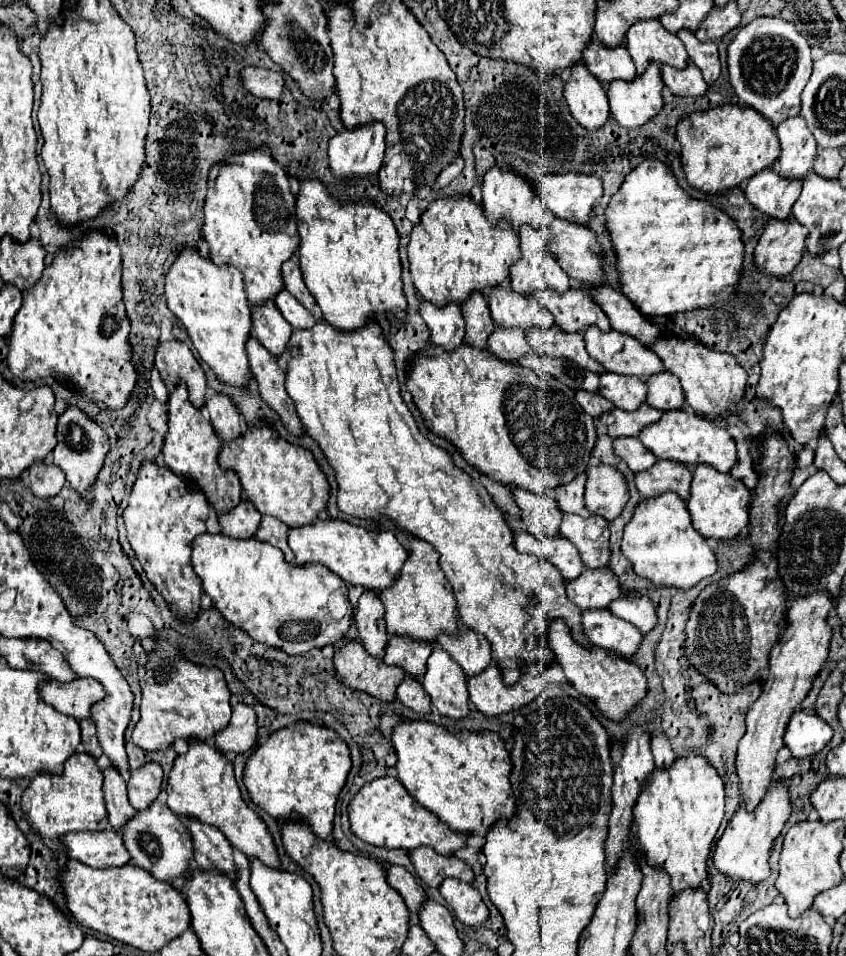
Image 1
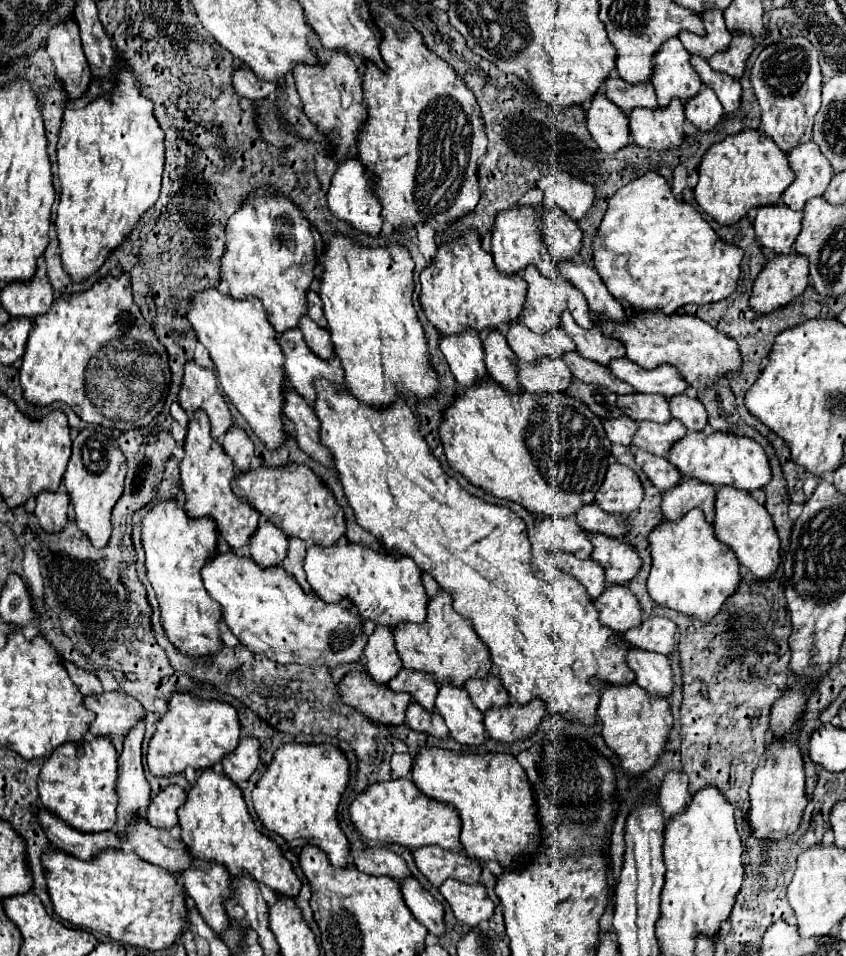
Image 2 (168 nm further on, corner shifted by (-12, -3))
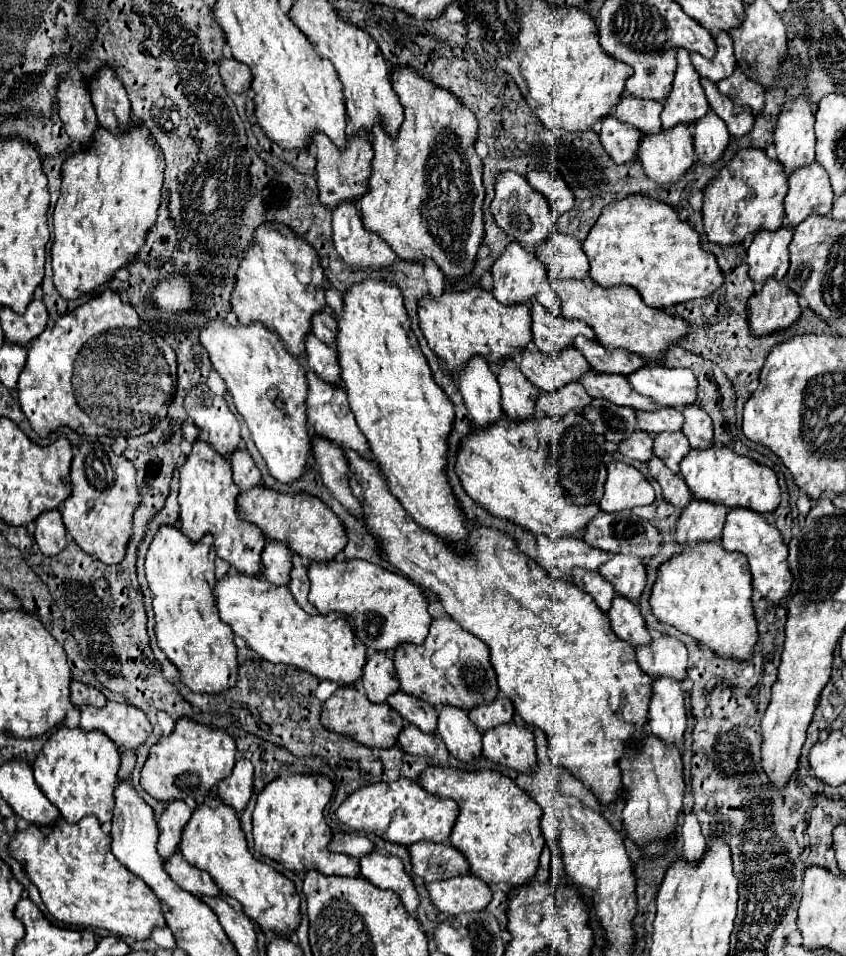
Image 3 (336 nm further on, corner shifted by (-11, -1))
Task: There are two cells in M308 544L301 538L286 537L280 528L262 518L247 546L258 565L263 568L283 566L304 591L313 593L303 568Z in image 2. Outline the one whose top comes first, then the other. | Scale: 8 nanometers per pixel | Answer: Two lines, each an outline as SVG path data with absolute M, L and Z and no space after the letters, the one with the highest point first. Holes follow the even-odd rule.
M261 519L247 544L250 556L263 568L281 565L287 555L288 537L267 519Z
M288 537L287 555L284 557L281 566L283 566L285 572L294 576L294 579L298 581L304 591L313 593L303 568L308 544L309 542L301 540L301 538Z

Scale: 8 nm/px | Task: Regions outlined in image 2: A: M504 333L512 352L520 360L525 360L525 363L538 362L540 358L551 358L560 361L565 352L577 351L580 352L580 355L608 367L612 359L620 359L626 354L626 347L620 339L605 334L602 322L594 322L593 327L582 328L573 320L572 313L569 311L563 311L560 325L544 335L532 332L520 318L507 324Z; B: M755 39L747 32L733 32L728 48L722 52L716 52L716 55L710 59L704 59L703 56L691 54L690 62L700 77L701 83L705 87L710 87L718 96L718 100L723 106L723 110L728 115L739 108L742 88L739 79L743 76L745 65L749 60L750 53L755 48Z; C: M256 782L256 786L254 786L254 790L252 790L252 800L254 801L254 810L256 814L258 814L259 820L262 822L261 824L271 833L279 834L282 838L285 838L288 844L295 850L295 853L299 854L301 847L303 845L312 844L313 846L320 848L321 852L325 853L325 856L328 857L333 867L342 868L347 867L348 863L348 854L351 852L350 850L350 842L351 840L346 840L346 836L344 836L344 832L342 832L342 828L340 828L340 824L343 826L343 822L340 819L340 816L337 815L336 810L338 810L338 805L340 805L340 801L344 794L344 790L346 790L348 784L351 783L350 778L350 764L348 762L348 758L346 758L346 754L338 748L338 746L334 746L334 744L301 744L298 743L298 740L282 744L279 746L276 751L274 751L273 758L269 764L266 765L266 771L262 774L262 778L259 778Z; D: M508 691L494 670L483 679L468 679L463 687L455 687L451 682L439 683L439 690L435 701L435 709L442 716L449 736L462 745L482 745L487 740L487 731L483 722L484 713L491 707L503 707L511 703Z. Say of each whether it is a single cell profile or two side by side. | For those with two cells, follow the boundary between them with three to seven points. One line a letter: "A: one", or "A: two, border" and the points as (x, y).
A: two, border (561, 323), (565, 333), (575, 345), (575, 350)
B: two, border (709, 59), (708, 63), (714, 70), (723, 71), (738, 79)
C: one
D: two, border (462, 687), (467, 692), (471, 701), (483, 713)

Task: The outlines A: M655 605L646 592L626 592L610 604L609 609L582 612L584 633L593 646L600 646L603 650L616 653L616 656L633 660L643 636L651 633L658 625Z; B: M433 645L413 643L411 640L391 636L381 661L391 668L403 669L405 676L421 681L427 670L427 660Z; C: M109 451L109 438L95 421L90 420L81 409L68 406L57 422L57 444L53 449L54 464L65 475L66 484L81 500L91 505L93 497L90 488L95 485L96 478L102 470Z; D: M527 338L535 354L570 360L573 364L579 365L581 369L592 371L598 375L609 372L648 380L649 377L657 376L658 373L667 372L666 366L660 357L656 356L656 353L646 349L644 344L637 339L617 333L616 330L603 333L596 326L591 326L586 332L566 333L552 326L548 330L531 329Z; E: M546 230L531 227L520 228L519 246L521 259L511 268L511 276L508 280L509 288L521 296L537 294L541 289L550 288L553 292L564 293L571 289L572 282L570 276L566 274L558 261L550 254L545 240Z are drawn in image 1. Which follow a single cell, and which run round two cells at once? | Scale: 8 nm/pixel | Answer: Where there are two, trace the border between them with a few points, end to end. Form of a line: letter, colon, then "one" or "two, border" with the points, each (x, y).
A: two, border (609, 609), (613, 615), (633, 624), (642, 636)
B: one
C: one
D: two, border (583, 332), (585, 351), (606, 372)
E: one

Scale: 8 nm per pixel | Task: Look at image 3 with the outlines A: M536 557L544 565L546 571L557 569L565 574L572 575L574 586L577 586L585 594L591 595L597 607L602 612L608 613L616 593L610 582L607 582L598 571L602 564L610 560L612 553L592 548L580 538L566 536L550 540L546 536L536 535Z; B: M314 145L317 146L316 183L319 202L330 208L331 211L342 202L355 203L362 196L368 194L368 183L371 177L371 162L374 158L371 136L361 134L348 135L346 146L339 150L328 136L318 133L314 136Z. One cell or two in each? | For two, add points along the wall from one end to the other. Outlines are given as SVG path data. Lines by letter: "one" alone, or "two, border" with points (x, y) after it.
A: two, border (597, 571), (576, 567), (571, 572), (572, 574)
B: one

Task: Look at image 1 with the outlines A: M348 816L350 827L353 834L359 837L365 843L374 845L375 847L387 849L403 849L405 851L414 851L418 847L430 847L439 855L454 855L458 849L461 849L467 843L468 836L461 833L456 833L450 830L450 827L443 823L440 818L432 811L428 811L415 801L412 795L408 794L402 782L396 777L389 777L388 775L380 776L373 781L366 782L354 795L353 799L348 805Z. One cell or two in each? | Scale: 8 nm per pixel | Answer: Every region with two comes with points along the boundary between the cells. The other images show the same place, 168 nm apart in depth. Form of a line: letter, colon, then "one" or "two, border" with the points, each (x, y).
A: one

